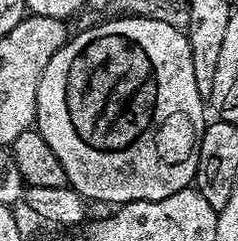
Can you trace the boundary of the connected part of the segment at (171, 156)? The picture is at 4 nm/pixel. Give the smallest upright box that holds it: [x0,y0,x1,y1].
[35,17,209,204]

